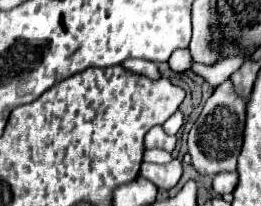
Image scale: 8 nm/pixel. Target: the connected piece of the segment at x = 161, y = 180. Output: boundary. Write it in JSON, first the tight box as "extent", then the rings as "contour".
{"extent":[139,158,183,190],"contour":[[[175,158],[169,164],[163,164],[163,166],[161,164],[147,164],[147,162],[143,162],[139,176],[151,180],[157,188],[169,190],[169,188],[173,188],[179,182],[181,174],[183,174],[183,164],[181,164],[181,160]]]}

